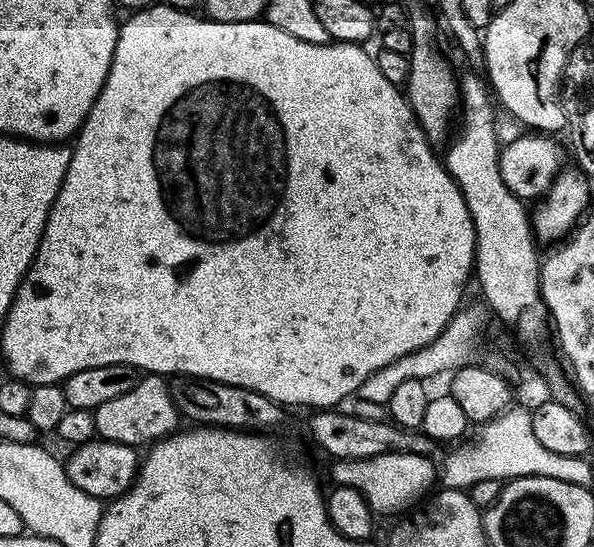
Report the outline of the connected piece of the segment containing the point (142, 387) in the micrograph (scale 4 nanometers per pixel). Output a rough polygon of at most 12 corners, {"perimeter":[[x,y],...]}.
{"perimeter":[[161,373],[93,411],[103,441],[149,447],[179,428]]}

